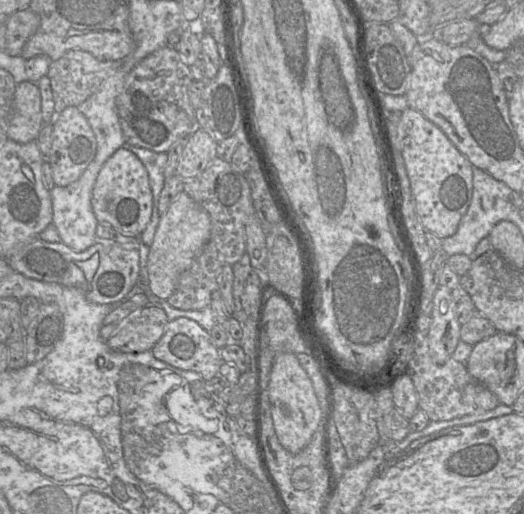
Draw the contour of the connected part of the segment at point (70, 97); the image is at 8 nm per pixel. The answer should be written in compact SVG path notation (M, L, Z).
M72 50L51 61L46 76L50 79L54 110L59 114L68 106L78 106L95 93L100 85L121 66L122 61L99 60L89 52Z

